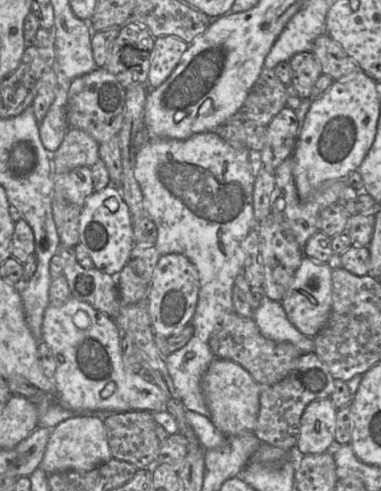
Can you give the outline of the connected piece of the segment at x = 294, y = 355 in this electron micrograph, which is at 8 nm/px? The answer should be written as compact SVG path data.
M235 311L217 326L209 340L215 358L231 360L250 373L259 385L271 385L284 379L301 352L289 342L275 342L262 335L254 318L242 317Z

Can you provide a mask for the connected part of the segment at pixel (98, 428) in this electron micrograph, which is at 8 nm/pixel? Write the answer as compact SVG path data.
M78 414L52 429L39 468L47 474L67 470L87 472L111 458L103 419L90 414Z

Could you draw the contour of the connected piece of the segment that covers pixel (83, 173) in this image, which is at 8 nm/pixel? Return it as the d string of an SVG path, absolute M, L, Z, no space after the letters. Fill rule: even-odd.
M81 166L66 173L53 173L55 191L63 193L71 203L82 208L94 191L91 167Z

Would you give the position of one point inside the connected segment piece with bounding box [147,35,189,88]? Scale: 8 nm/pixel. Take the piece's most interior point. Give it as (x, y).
(167, 51)

